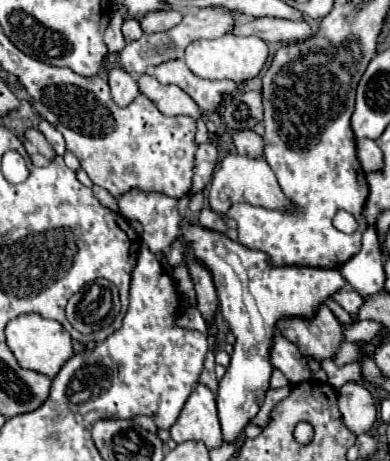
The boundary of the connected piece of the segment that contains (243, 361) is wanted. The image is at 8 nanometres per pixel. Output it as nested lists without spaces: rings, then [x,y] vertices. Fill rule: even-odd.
[[[131,188],[129,192],[125,192],[123,196],[117,198],[117,206],[119,206],[119,212],[127,220],[135,220],[143,226],[141,240],[153,254],[167,254],[171,250],[173,242],[181,240],[183,246],[187,248],[187,252],[191,254],[189,258],[197,256],[197,260],[201,260],[201,264],[205,264],[205,268],[209,268],[215,288],[217,288],[221,314],[237,338],[235,350],[231,354],[231,364],[229,364],[223,380],[219,382],[219,392],[217,392],[217,410],[219,410],[219,420],[221,420],[221,428],[223,428],[223,442],[235,442],[243,434],[245,426],[257,416],[257,412],[263,404],[265,392],[269,388],[269,378],[271,378],[271,370],[273,370],[273,366],[269,362],[269,348],[273,342],[275,324],[287,316],[311,318],[315,314],[315,310],[319,308],[319,304],[323,304],[327,298],[331,298],[335,290],[345,286],[345,280],[339,274],[339,270],[331,270],[331,268],[309,268],[309,266],[287,266],[287,264],[273,266],[273,264],[269,264],[269,256],[265,256],[265,252],[249,250],[243,244],[237,244],[235,240],[231,240],[229,236],[215,232],[215,230],[207,230],[201,224],[189,224],[179,214],[177,200],[173,200],[171,196],[165,196],[161,192],[141,192],[139,188]]]

